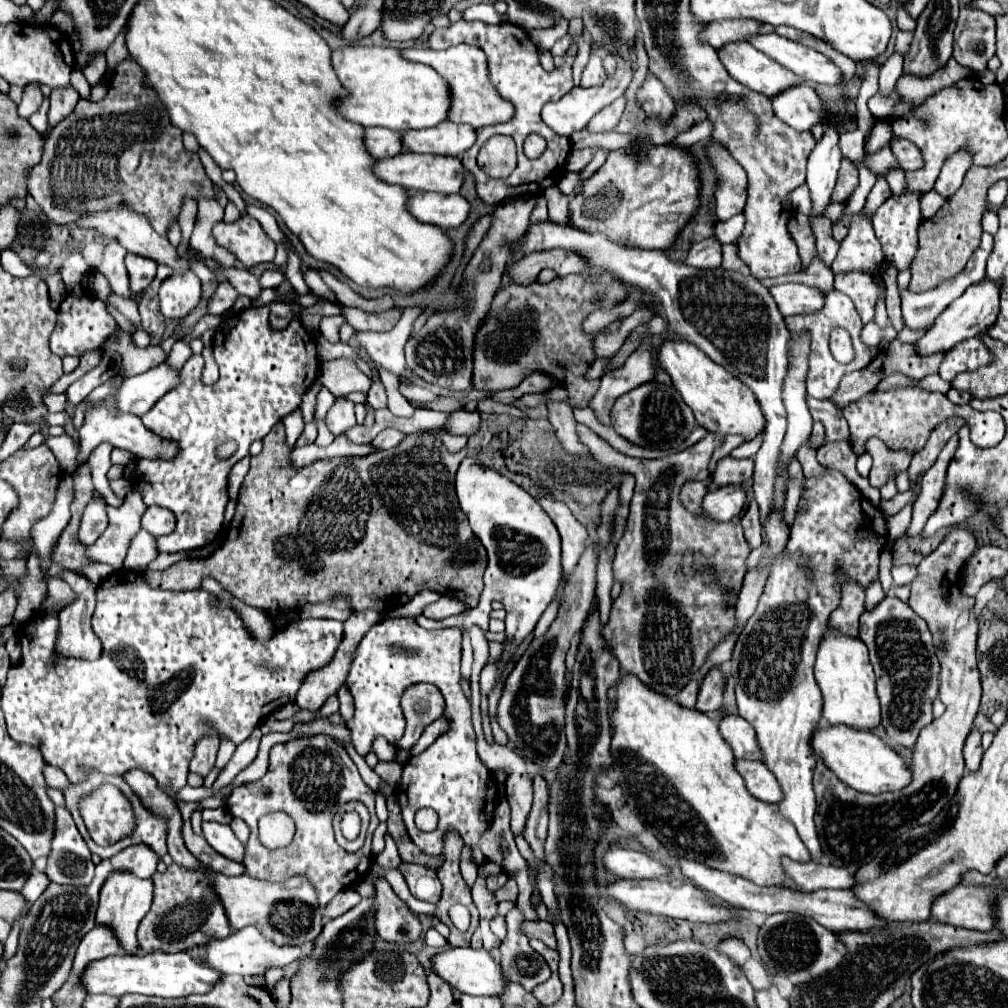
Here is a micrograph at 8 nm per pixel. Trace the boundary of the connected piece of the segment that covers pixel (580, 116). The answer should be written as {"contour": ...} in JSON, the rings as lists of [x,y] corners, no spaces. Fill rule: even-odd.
{"contour":[[[619,62],[615,76],[613,76],[613,78],[607,78],[603,86],[595,86],[595,88],[573,86],[571,92],[567,92],[561,100],[549,102],[549,104],[543,108],[541,118],[543,118],[543,122],[545,122],[553,132],[557,132],[559,136],[567,136],[567,138],[569,138],[573,132],[583,130],[583,128],[589,124],[589,120],[591,120],[599,110],[603,110],[607,104],[611,104],[613,100],[617,100],[619,96],[623,96],[625,88],[627,88],[629,82],[631,82],[631,76],[633,76],[633,70],[629,68],[629,64]]]}

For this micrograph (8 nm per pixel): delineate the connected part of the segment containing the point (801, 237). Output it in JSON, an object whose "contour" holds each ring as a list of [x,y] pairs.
{"contour":[[[795,214],[795,216],[789,220],[787,228],[789,228],[791,238],[797,242],[799,256],[801,256],[801,264],[803,264],[801,270],[805,270],[805,268],[811,264],[813,256],[815,256],[815,236],[813,236],[813,232],[811,232],[811,228],[809,228],[807,216],[805,216],[805,214]]]}

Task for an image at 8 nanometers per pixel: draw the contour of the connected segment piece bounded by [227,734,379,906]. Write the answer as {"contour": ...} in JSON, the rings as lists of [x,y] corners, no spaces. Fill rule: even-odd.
{"contour":[[[301,736],[285,744],[275,744],[269,754],[267,774],[261,780],[247,782],[235,788],[231,792],[231,804],[227,800],[227,808],[231,816],[243,818],[251,828],[251,836],[247,842],[249,858],[245,858],[243,864],[245,872],[257,880],[285,882],[293,876],[305,876],[317,894],[319,906],[327,906],[339,890],[361,882],[369,872],[371,854],[367,852],[367,848],[371,846],[373,830],[379,824],[379,818],[375,816],[375,792],[363,784],[355,762],[333,736]],[[269,790],[271,794],[265,796],[265,792]],[[349,800],[365,802],[371,814],[365,846],[357,852],[343,850],[333,834],[333,816]],[[269,812],[285,812],[293,818],[295,838],[289,846],[269,850],[259,842],[257,820]]]}

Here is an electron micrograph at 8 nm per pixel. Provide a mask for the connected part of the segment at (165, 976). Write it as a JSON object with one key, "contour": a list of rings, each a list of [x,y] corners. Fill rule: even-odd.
{"contour":[[[177,952],[177,954],[145,954],[145,956],[107,956],[101,960],[93,960],[85,966],[81,974],[81,988],[87,996],[91,994],[109,994],[109,996],[121,996],[121,994],[147,994],[147,996],[163,996],[163,998],[179,998],[185,994],[203,994],[209,990],[213,982],[221,978],[215,970],[209,970],[207,966],[201,966],[199,962],[193,962],[189,954]]]}

